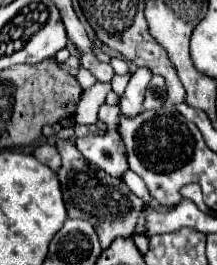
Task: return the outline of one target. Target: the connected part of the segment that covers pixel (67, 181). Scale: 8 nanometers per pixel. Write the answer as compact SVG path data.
M59 140L57 150L63 158L63 166L57 176L61 180L61 190L63 190L69 218L83 218L91 222L99 234L101 248L107 248L117 236L131 236L137 218L141 216L143 202L129 192L123 180L117 180L105 174L103 170L97 170L95 166L89 166L85 158L81 158L81 152L71 142Z

